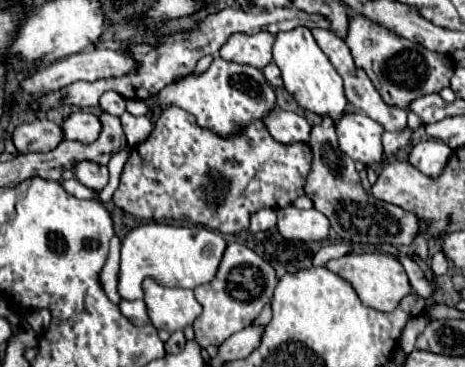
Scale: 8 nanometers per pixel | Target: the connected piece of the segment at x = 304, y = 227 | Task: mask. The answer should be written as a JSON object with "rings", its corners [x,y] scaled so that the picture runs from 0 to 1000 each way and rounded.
{"rings":[[[632,559],[598,569],[598,629],[624,657],[688,657],[705,646],[710,602],[684,569],[641,569]]]}

